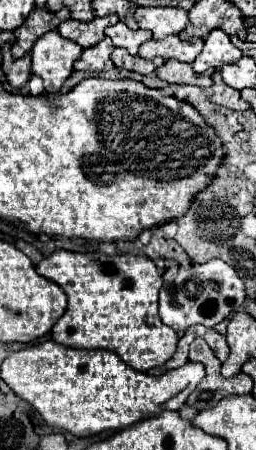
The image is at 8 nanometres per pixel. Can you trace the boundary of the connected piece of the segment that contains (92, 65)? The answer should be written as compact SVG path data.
M105 37L101 43L89 47L89 49L83 49L81 57L75 61L75 69L89 69L89 71L101 71L101 69L109 69L111 67L111 55L113 51L113 43L109 37Z

